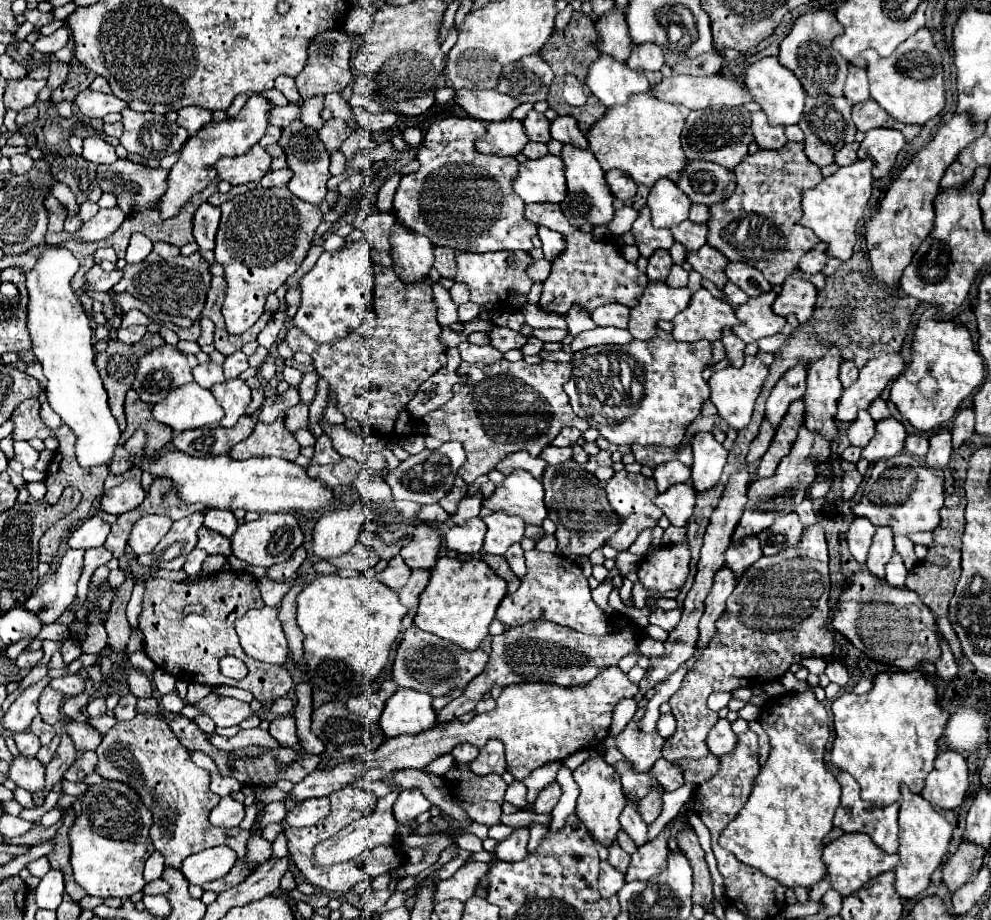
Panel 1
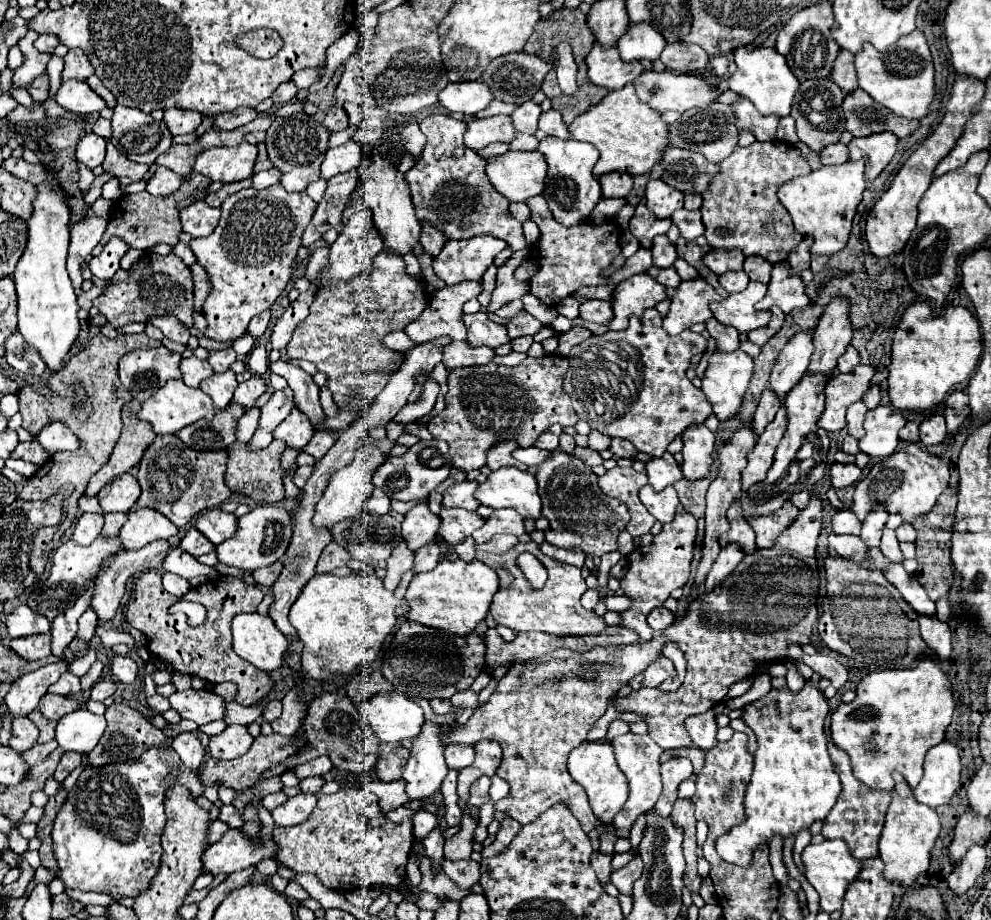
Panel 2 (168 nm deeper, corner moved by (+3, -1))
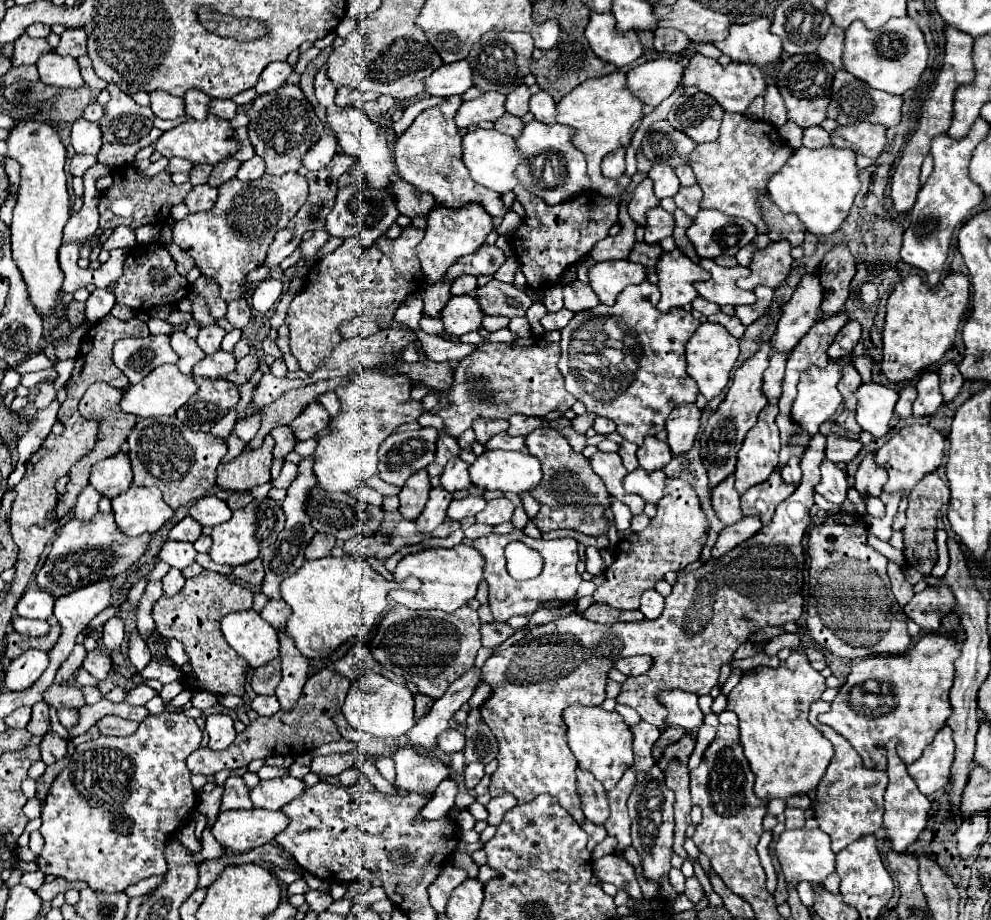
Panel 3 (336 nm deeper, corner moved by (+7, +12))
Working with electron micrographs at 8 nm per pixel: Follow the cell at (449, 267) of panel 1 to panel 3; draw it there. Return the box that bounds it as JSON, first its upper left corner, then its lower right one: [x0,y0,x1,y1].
[391,171,435,217]

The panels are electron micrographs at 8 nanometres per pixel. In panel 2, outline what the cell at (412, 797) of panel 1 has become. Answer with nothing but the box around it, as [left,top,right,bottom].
[403,724,449,800]

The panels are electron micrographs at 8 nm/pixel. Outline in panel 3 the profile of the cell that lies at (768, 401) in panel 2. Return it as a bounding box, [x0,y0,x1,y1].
[763,351,787,401]

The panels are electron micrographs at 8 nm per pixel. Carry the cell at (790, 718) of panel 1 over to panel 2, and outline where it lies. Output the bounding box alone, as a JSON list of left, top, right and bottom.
[715,682,841,868]

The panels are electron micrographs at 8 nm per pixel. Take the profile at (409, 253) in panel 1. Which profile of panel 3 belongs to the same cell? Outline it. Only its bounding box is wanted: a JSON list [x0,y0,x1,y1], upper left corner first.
[327,105,395,189]

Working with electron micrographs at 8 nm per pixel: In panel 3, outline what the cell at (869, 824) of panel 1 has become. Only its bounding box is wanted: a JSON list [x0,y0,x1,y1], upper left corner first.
[809,699,887,853]

